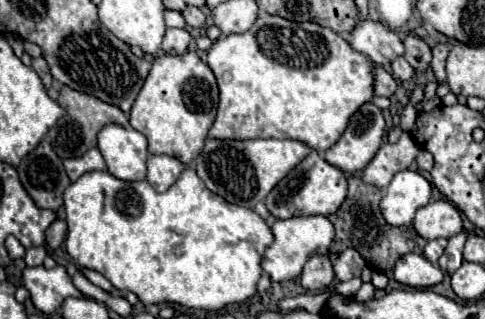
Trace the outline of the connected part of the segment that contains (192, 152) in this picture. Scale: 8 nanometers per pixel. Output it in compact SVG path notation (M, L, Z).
M196 52L182 56L162 54L154 60L130 112L130 126L146 136L150 154L166 154L190 166L204 148L218 110L218 86L212 70Z

